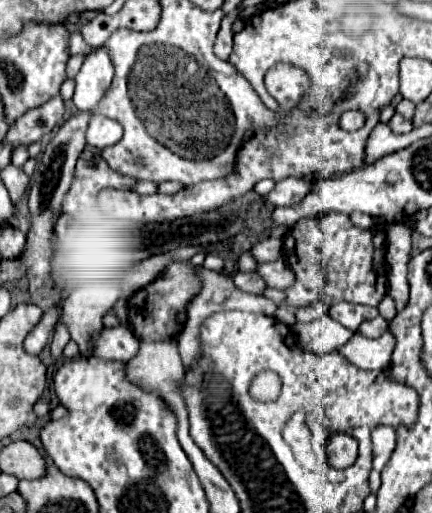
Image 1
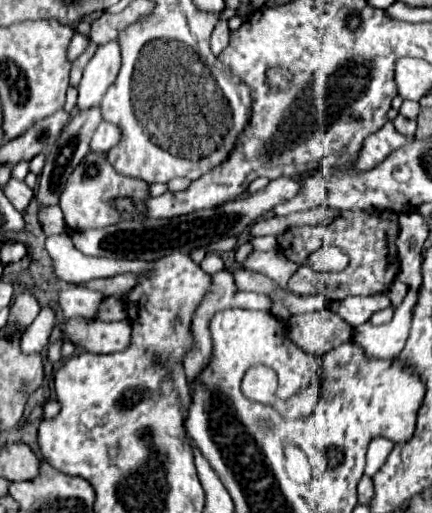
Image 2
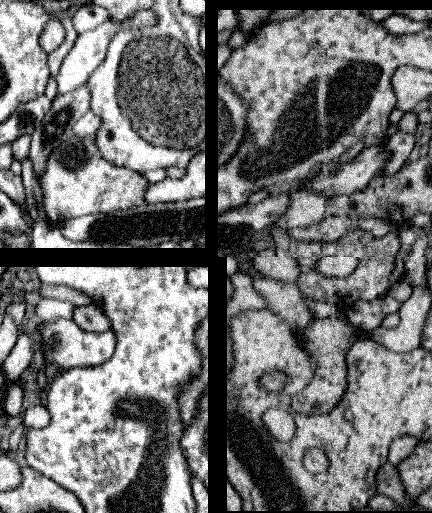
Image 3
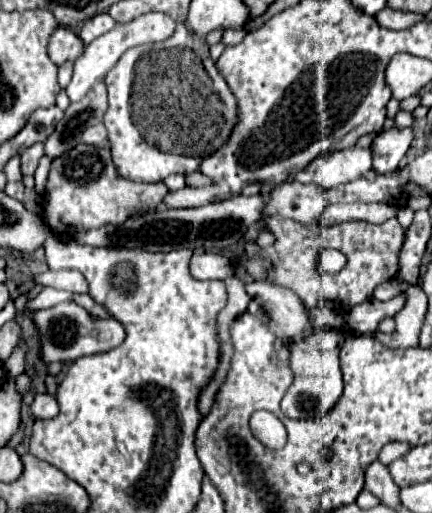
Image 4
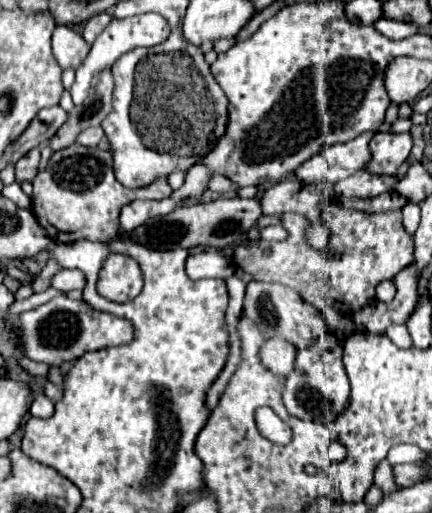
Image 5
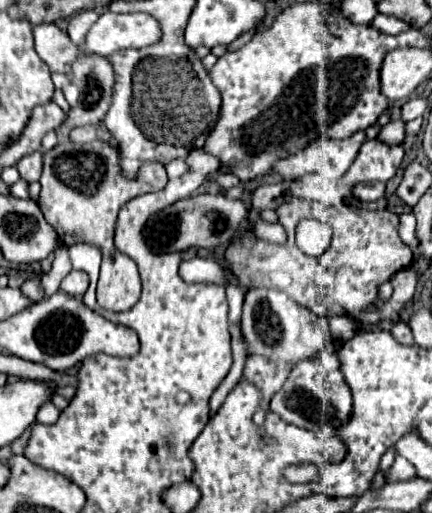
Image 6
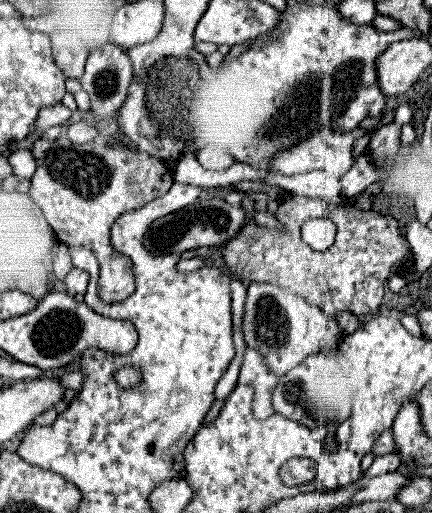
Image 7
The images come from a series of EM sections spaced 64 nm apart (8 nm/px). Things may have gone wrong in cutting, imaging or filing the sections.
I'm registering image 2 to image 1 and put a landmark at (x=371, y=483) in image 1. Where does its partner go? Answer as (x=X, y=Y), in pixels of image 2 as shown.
(x=360, y=490)

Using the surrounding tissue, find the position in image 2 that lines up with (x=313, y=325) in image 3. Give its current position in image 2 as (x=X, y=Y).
(x=299, y=320)

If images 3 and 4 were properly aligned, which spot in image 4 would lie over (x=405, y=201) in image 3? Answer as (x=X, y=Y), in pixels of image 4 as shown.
(x=404, y=191)

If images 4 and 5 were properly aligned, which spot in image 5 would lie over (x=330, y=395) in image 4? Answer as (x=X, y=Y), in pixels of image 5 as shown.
(x=334, y=395)

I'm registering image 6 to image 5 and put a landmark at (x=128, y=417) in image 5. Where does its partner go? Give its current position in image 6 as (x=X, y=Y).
(x=131, y=421)

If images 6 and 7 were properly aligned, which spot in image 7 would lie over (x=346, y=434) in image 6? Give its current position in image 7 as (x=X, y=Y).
(x=340, y=429)

